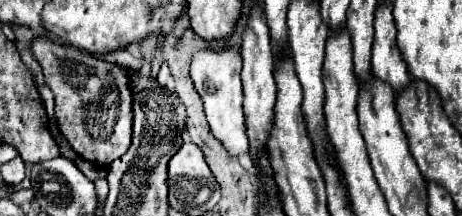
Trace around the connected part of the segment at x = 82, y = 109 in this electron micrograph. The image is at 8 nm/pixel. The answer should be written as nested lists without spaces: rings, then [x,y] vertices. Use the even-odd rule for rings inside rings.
[[[50,37],[32,39],[30,51],[44,71],[46,85],[54,93],[58,125],[76,153],[98,167],[106,167],[110,161],[122,157],[132,141],[130,129],[134,93],[130,71],[74,47],[58,45]]]

